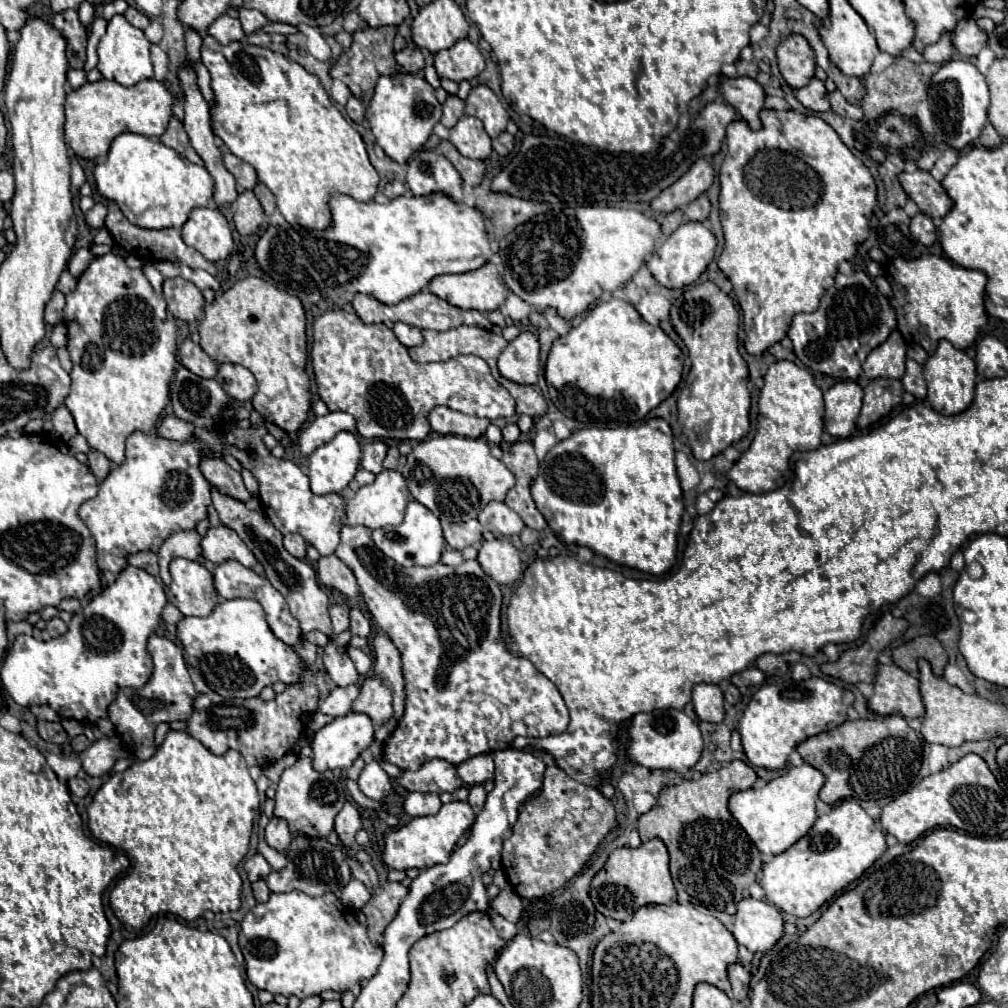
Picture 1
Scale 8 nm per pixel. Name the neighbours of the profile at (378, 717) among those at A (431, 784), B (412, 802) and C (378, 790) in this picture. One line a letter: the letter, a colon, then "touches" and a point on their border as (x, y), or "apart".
A: apart
B: apart
C: apart

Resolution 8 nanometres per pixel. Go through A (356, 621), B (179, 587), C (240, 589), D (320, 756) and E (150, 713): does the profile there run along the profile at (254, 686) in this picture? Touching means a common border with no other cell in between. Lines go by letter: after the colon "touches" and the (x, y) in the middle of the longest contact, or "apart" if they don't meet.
A: apart
B: touches (203, 616)
C: touches (264, 617)
D: apart
E: touches (185, 658)

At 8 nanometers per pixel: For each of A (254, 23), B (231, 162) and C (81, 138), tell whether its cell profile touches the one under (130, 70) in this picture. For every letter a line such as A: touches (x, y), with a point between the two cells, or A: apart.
A: apart
B: apart
C: touches (126, 86)

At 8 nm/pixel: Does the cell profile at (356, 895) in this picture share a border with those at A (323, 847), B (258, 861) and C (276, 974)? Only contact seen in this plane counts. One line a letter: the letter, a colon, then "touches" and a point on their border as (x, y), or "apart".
A: touches (344, 886)
B: apart
C: touches (344, 903)

